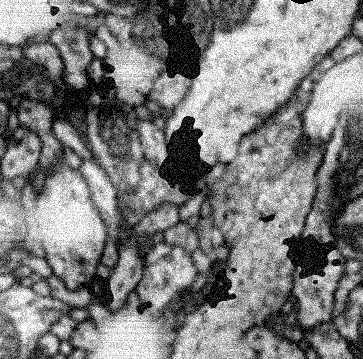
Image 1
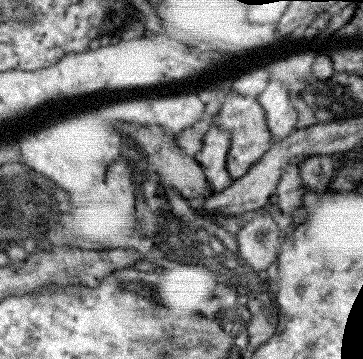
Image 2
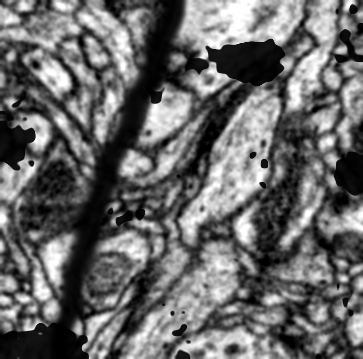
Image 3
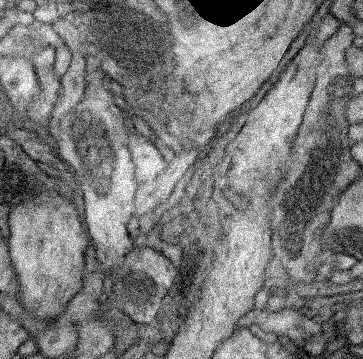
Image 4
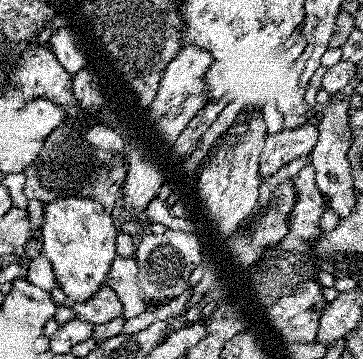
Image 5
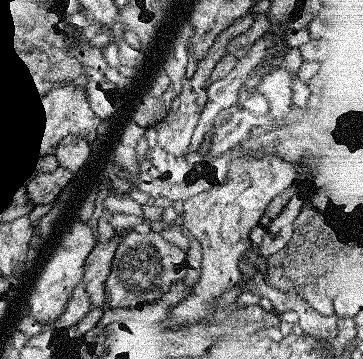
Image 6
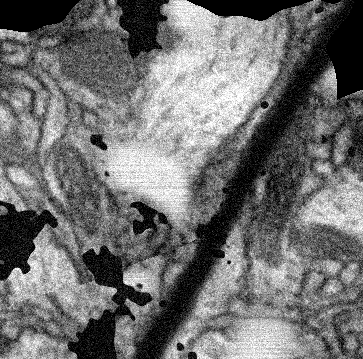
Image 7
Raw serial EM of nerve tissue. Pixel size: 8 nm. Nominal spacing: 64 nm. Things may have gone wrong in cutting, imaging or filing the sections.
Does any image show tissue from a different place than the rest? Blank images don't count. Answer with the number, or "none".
2

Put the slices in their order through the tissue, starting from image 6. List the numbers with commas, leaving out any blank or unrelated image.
6, 5, 3, 4, 7, 1

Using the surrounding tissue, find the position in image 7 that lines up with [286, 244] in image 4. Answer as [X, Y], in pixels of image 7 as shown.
[262, 253]

